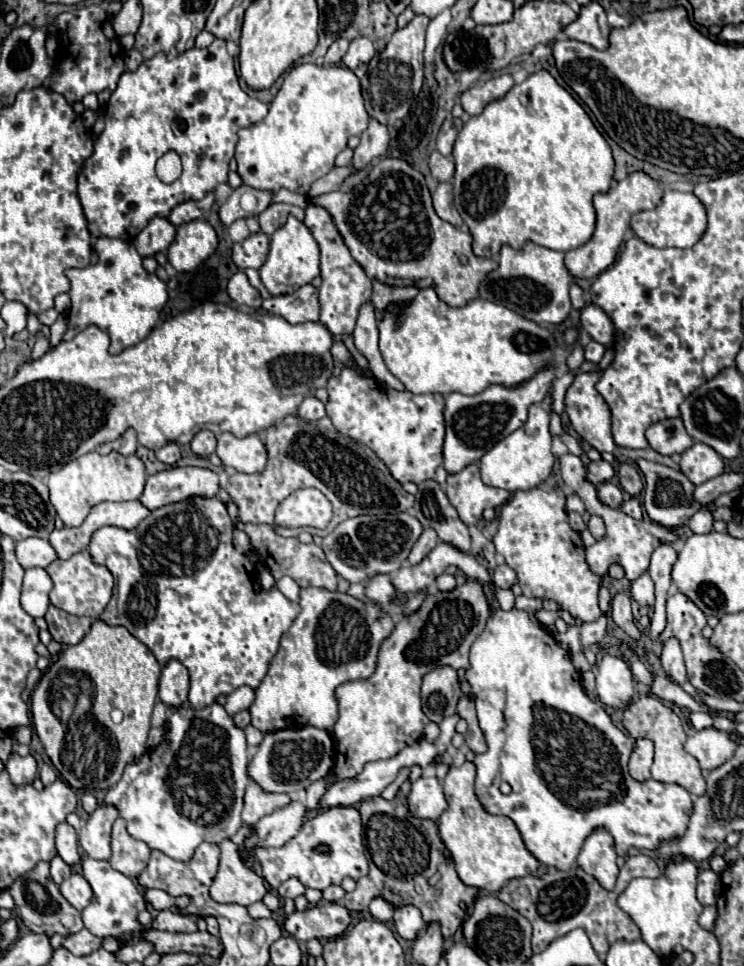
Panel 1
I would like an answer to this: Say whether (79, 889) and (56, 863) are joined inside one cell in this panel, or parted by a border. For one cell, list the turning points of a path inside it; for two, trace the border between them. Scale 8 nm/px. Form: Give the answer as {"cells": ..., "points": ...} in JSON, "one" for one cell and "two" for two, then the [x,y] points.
{"cells":"two","points":[[59,886],[68,877],[70,877],[70,875],[72,875],[72,873],[75,870]]}

